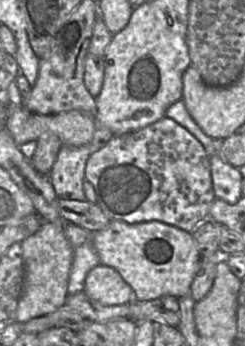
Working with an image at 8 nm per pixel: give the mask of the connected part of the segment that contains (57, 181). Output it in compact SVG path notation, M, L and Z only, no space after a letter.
M61 145L49 179L58 198L85 201L85 166L91 154L89 146Z

